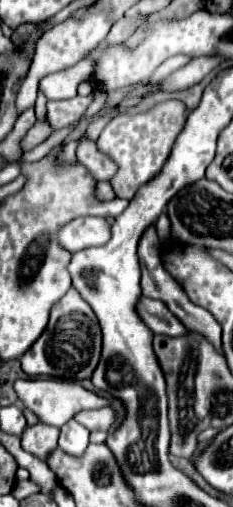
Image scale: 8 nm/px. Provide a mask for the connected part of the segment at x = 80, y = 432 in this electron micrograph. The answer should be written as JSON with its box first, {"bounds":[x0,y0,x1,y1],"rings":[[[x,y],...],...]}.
{"bounds":[59,419,89,455],"rings":[[[73,419],[61,427],[59,447],[69,455],[83,455],[89,445],[89,431]]]}

